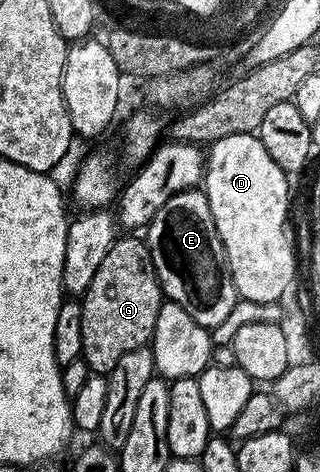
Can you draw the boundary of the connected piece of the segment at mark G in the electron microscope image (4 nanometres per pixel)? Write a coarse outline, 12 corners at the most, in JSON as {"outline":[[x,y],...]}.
{"outline":[[118,238],[80,300],[81,358],[107,375],[163,302],[144,238]]}

